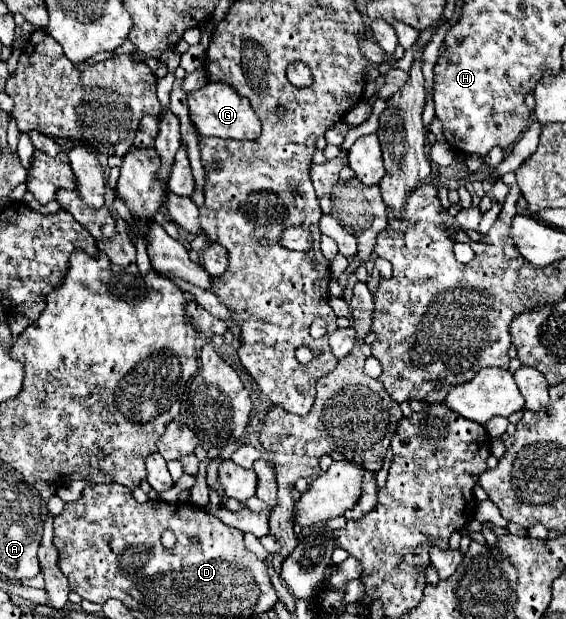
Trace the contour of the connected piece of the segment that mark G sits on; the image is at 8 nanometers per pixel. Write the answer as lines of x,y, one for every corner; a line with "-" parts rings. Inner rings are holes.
207,82
203,88
191,92
187,96
189,114
201,136
219,136
219,138
235,138
235,140
255,140
261,134
259,118
251,108
249,100
239,96
235,88
225,82

